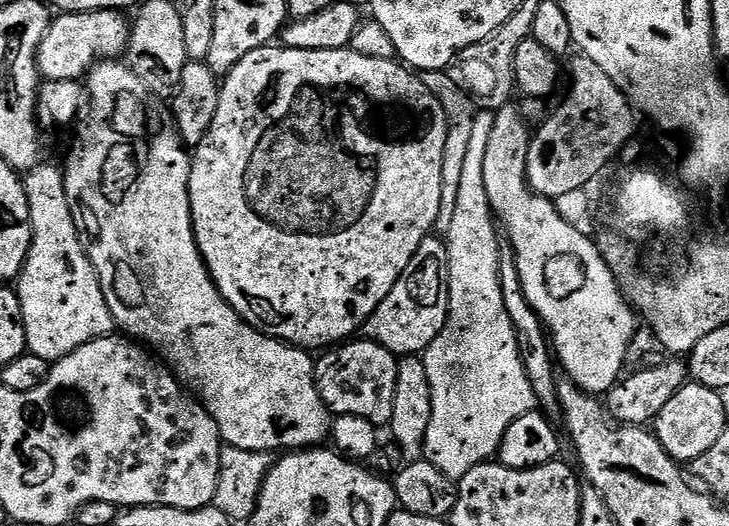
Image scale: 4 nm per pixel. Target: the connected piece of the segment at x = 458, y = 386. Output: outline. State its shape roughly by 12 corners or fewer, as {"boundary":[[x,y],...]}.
{"boundary":[[485,178],[446,236],[424,456],[457,482],[537,407]]}

